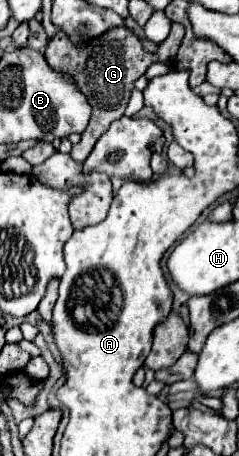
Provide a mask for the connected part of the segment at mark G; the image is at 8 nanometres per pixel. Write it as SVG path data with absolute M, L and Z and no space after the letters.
M172 24L170 36L164 40L164 44L158 44L158 52L156 54L150 54L150 52L146 52L142 48L140 40L130 32L130 28L108 30L106 36L88 42L86 48L72 46L72 42L68 42L66 34L62 34L60 30L56 32L56 36L48 42L44 58L46 58L46 62L50 64L52 70L72 76L76 86L78 86L78 90L88 98L88 104L92 106L90 124L82 132L82 140L76 146L72 146L72 152L70 152L70 156L76 162L84 162L88 158L88 154L92 152L96 140L100 138L102 130L108 128L110 122L114 122L114 120L124 116L124 108L126 108L126 104L130 100L130 92L134 90L134 82L140 76L144 76L148 66L152 62L164 62L168 66L172 66L182 38L184 38L184 26Z

